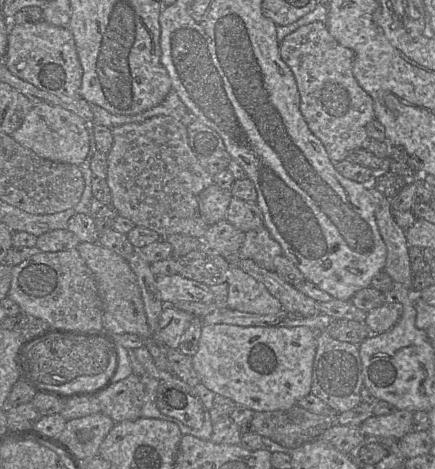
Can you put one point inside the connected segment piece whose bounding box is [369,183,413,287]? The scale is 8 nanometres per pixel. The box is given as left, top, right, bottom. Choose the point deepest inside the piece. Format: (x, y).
(398, 265)

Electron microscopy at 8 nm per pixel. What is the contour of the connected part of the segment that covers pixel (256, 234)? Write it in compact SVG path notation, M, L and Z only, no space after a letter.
M265 226L245 233L238 256L251 259L260 267L275 271L275 258L283 254L280 244L271 236Z

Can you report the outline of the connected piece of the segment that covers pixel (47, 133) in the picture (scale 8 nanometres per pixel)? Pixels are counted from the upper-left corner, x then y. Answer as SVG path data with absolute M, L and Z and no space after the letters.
M34 104L11 136L42 158L74 165L81 164L90 149L87 123L77 114L58 105Z

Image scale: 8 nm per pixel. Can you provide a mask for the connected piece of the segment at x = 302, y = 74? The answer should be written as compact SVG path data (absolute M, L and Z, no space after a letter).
M321 21L308 23L288 34L280 43L279 51L282 60L291 69L296 79L296 84L301 98L300 110L305 121L308 124L309 129L323 143L329 155L329 158L333 163L338 163L339 161L346 159L351 151L361 148L363 146L364 142L368 138L366 129L367 124L375 118L374 101L372 97L361 87L361 85L359 84L358 80L354 75L354 60L355 60L354 51L351 50L350 48L341 45L331 34L327 22Z

